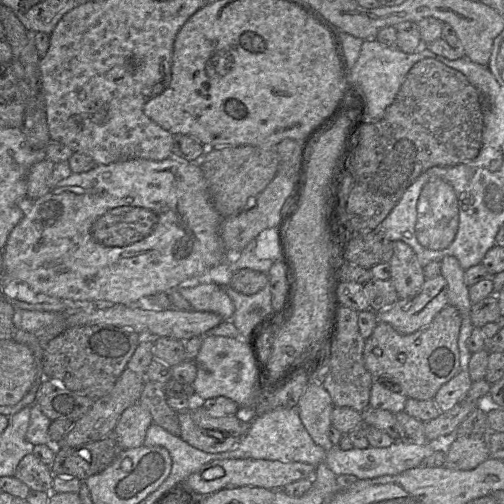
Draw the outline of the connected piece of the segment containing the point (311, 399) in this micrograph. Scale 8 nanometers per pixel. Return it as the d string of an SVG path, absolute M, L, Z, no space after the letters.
M311 381L297 405L299 417L307 432L325 450L333 447L329 431L334 407L329 393L317 381Z

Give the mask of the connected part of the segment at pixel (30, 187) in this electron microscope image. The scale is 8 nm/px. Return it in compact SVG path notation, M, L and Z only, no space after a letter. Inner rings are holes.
M44 159L34 164L26 178L27 197L34 200L44 195L50 187L72 174L68 162Z

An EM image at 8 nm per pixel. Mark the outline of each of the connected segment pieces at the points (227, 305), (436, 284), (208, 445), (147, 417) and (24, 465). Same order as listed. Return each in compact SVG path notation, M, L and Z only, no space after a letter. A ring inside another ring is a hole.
M201 282L194 287L178 287L179 293L186 299L196 312L212 312L222 317L223 321L232 319L234 304L225 290L212 282Z
M439 274L426 279L414 297L399 298L393 305L374 312L377 322L390 324L400 334L412 334L429 325L447 305L447 282Z
M178 412L180 437L189 445L207 453L222 453L233 449L243 437L217 439L204 433L193 421L191 412Z
M139 402L125 409L114 429L123 449L143 445L147 429L153 423L150 412Z
M32 453L22 458L14 477L26 484L30 490L52 492L54 475L50 466L45 465Z

